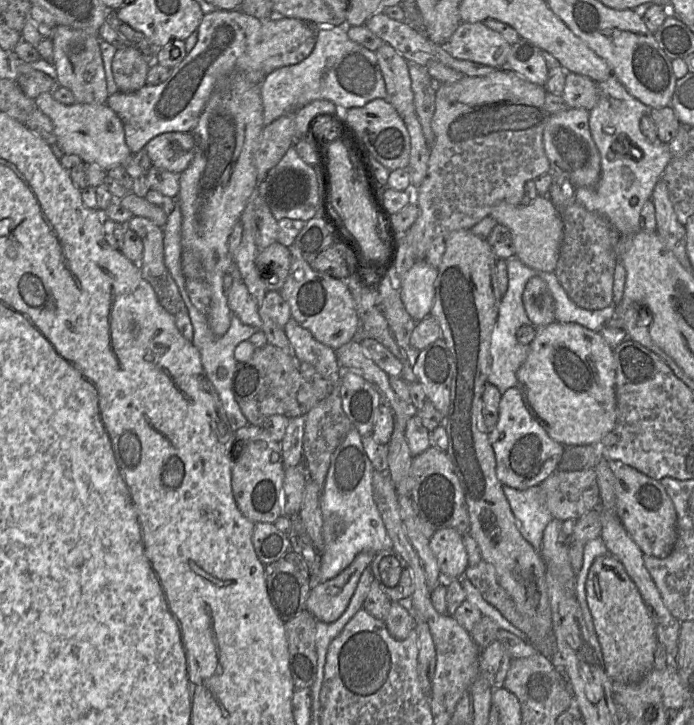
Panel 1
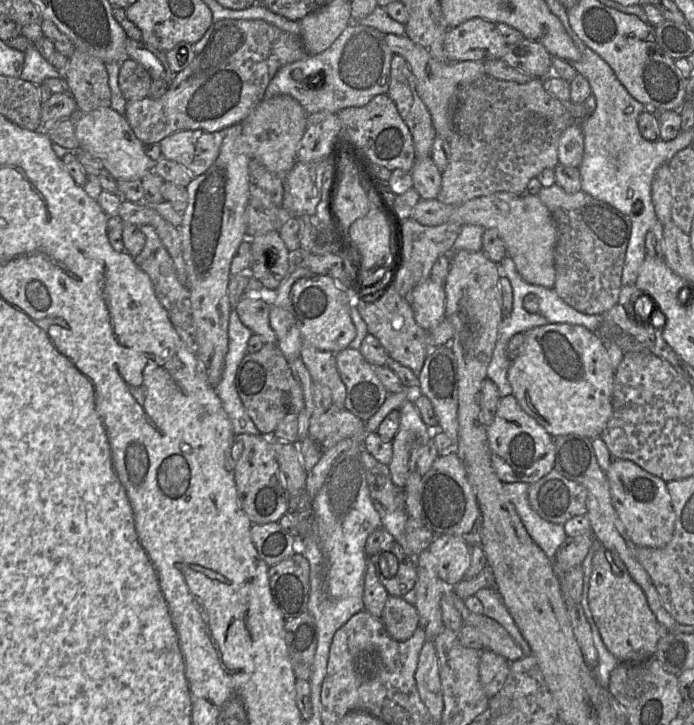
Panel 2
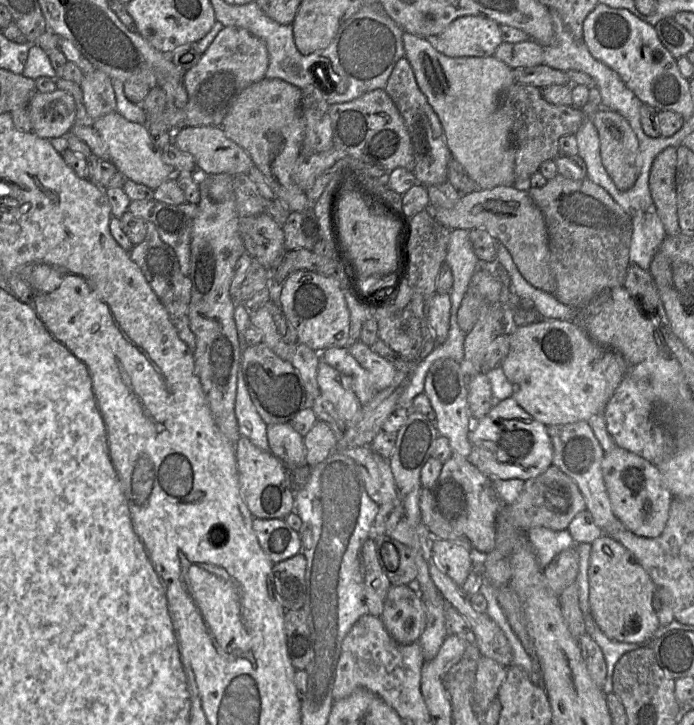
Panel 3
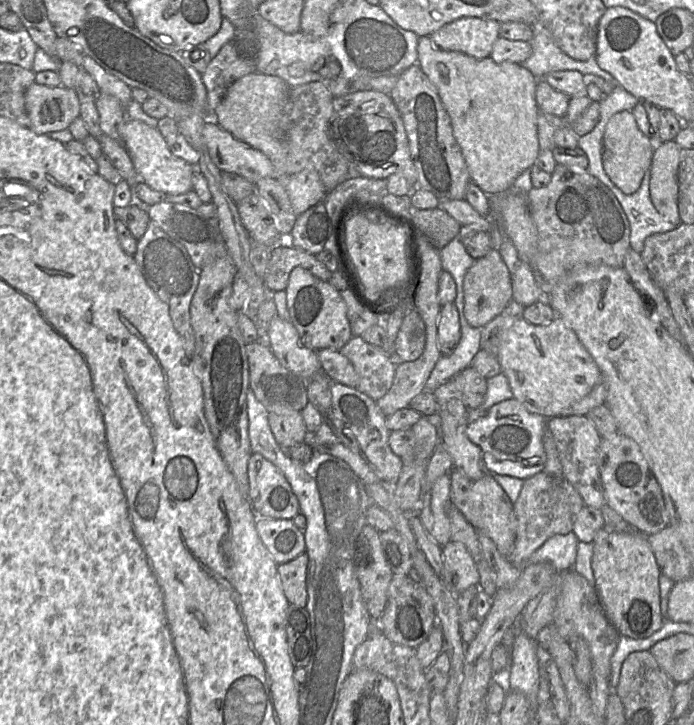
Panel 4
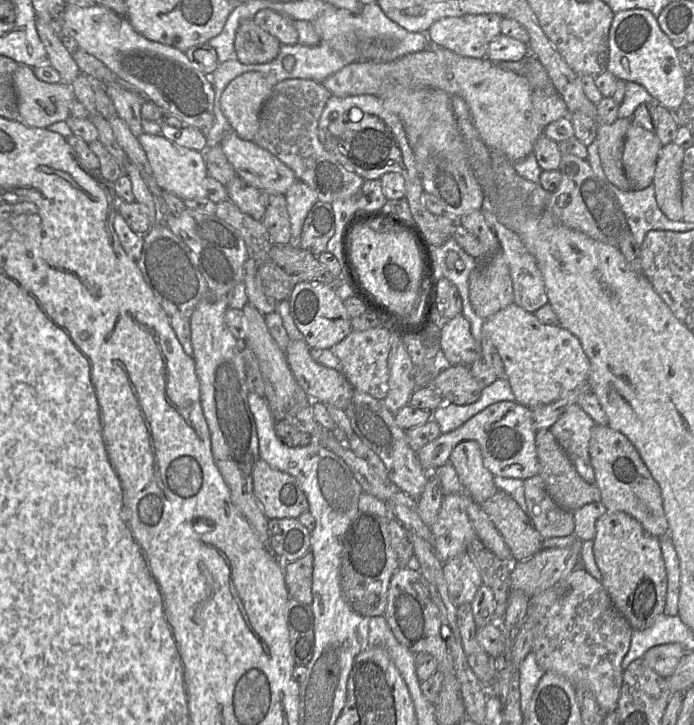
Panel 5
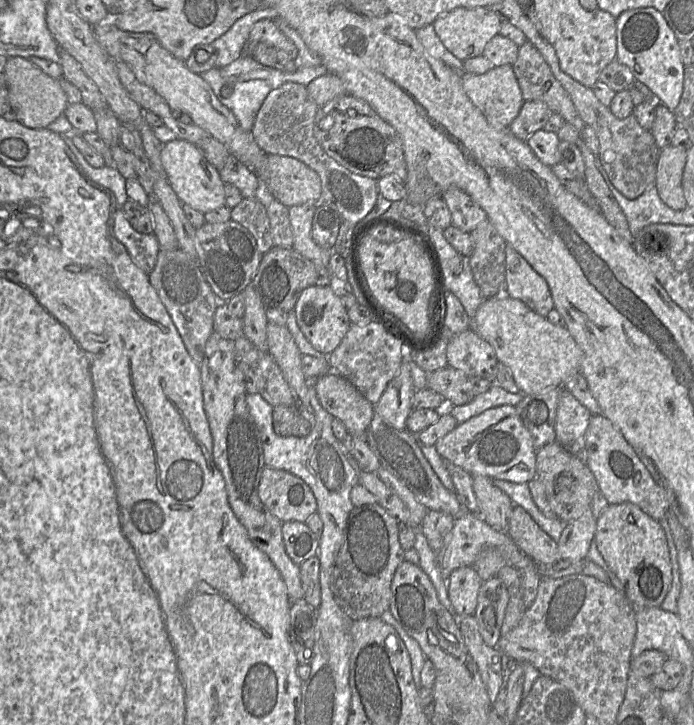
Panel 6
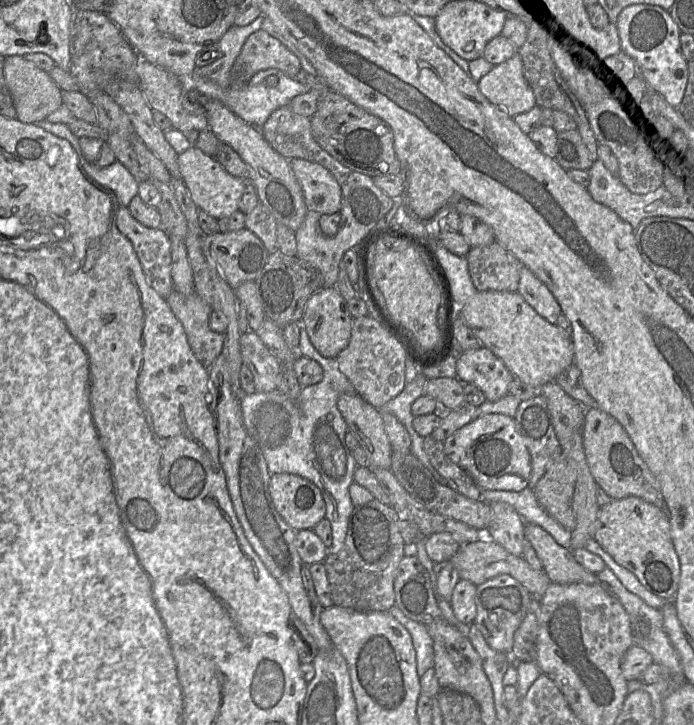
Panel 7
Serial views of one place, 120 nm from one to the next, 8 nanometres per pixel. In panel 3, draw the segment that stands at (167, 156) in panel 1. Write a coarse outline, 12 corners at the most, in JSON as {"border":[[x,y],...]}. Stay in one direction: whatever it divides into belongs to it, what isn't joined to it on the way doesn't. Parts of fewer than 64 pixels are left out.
{"border":[[219,126],[183,127],[172,143],[202,175],[248,174],[249,154]]}

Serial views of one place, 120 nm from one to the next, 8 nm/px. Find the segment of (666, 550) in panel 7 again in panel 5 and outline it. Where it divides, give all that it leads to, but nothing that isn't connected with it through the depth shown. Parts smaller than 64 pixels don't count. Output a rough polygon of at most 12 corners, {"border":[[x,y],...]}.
{"border":[[630,515],[596,522],[601,583],[633,630],[663,613],[660,539]]}

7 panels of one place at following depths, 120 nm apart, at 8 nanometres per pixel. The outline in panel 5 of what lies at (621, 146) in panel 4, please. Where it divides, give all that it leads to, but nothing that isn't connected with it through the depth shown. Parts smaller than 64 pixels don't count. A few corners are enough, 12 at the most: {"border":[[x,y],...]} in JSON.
{"border":[[636,122],[622,154],[630,190],[653,184],[662,147]]}

